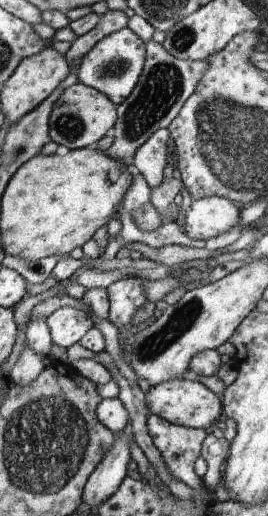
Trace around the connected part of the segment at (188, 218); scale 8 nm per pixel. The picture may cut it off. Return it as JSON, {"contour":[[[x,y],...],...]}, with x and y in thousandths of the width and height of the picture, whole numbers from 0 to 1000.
{"contour":[[[787,380],[720,388],[709,403],[687,409],[679,450],[731,465],[776,465],[881,436],[896,436],[899,411],[843,382]]]}

